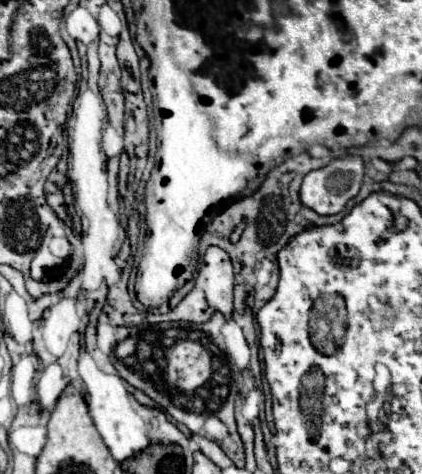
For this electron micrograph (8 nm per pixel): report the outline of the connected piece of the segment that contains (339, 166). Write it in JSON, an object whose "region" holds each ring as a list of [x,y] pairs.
{"region":[[[348,155],[344,159],[332,159],[326,167],[310,171],[304,177],[302,187],[300,187],[300,201],[306,207],[310,207],[316,213],[320,213],[320,215],[338,213],[338,211],[344,209],[344,205],[348,203],[348,199],[352,199],[352,197],[358,195],[362,179],[364,179],[364,161],[362,161],[362,157]]]}

